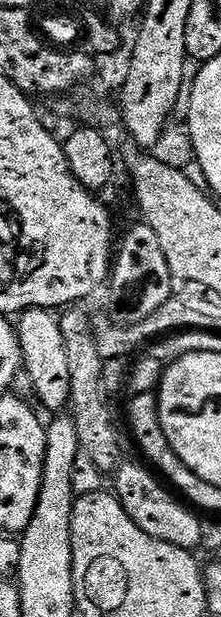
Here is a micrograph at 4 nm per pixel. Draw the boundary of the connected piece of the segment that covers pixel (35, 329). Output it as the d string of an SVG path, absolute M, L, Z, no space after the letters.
M27 309L18 314L17 336L23 352L21 369L33 379L34 400L40 401L51 415L62 414L71 403L71 384L69 358L65 356L65 338L61 335L58 316L49 309Z

